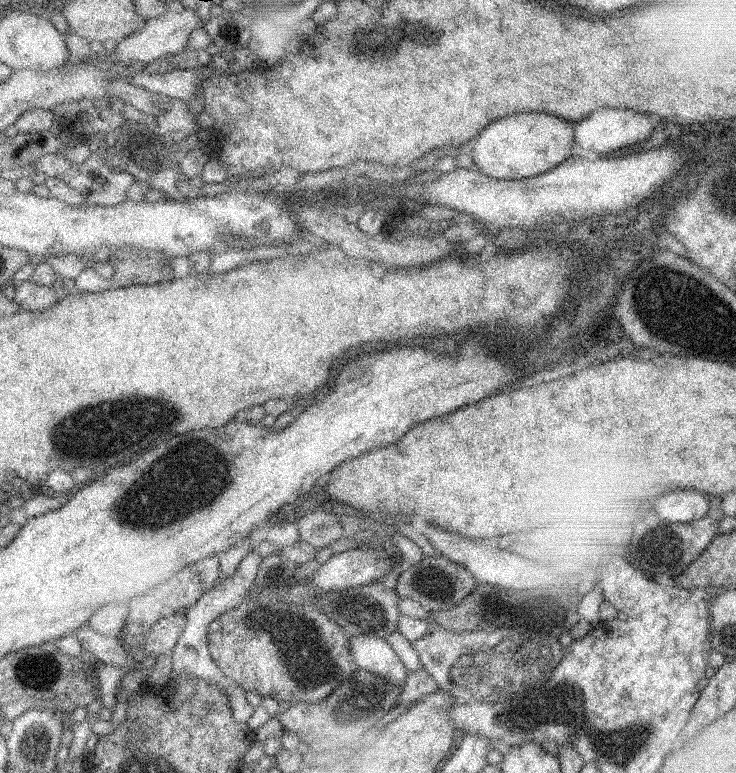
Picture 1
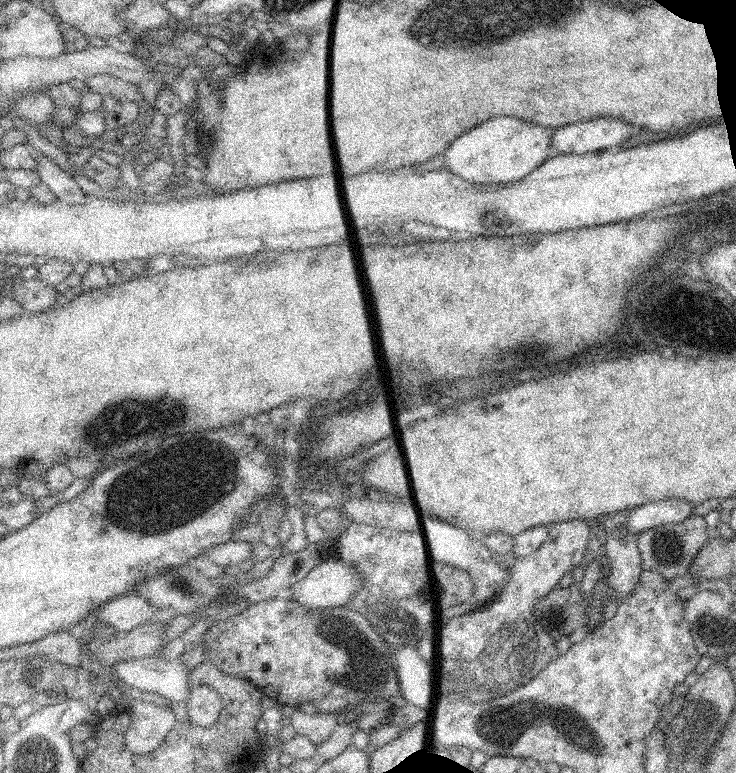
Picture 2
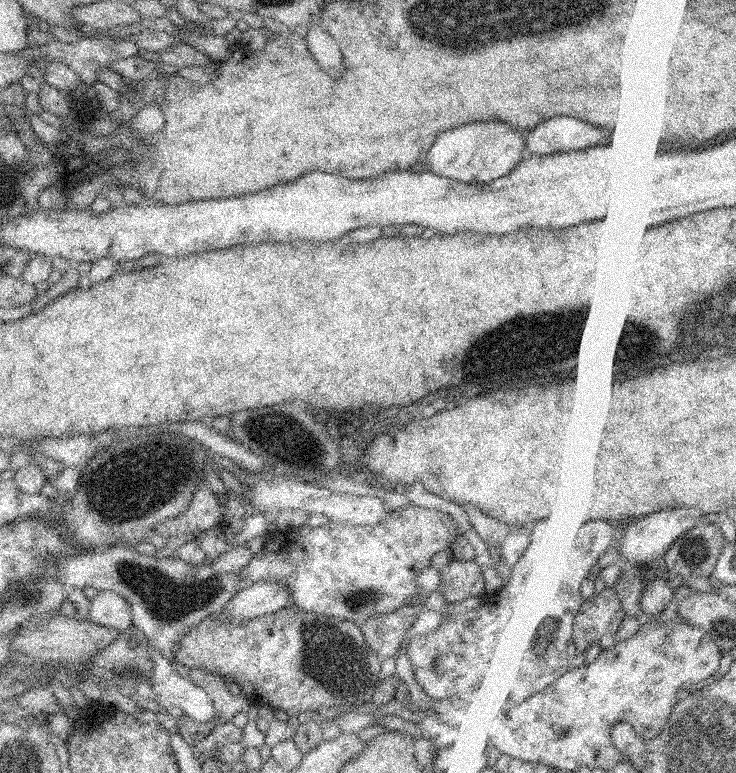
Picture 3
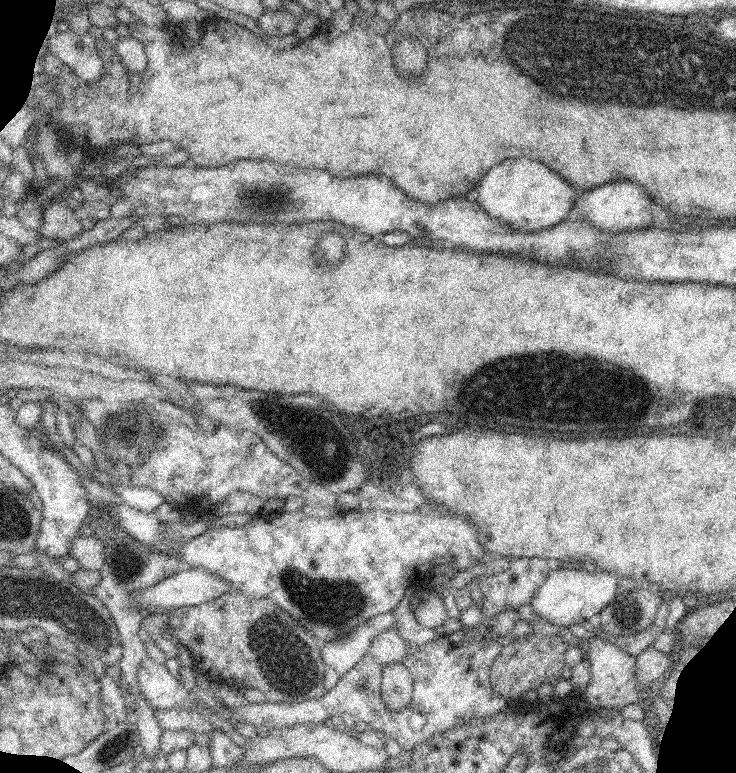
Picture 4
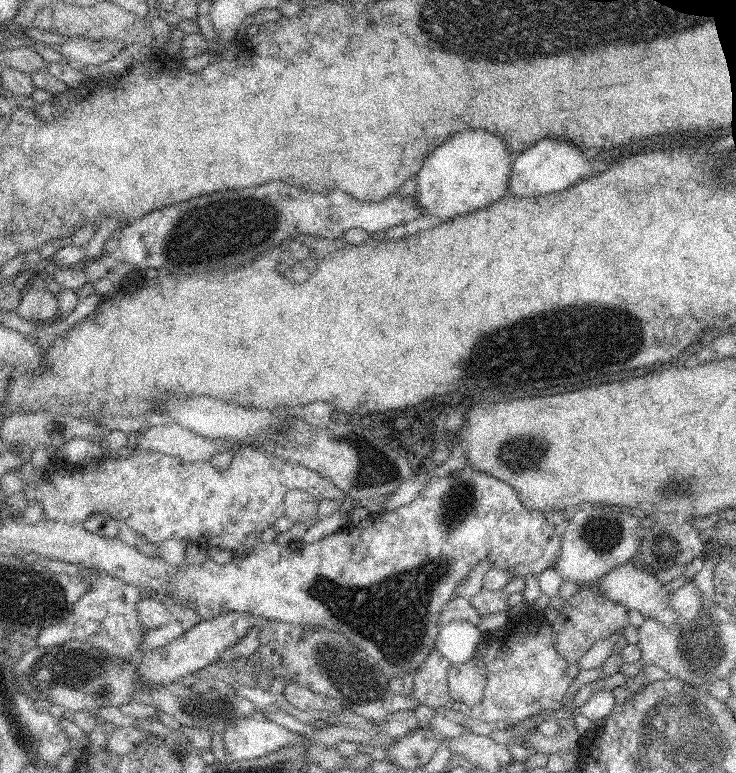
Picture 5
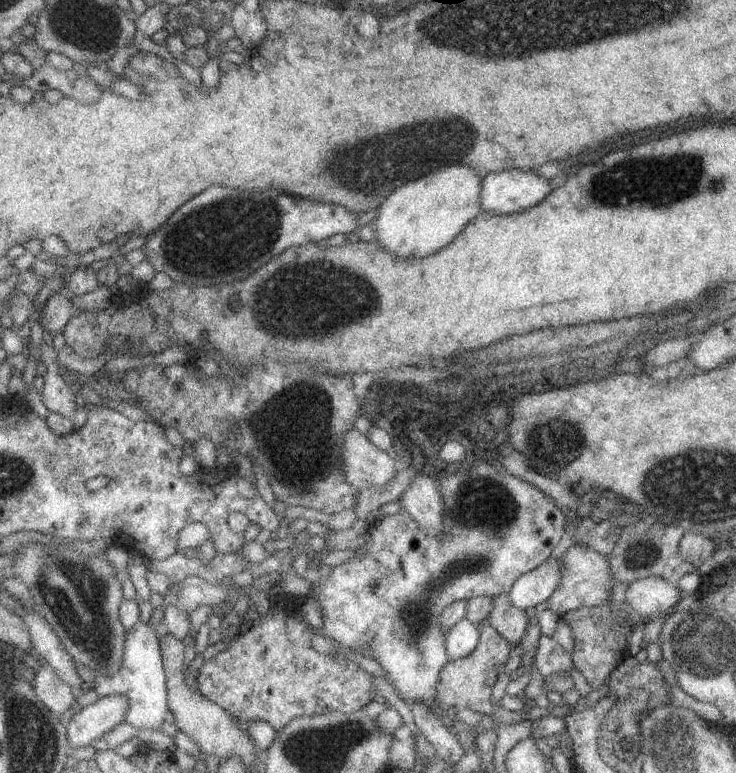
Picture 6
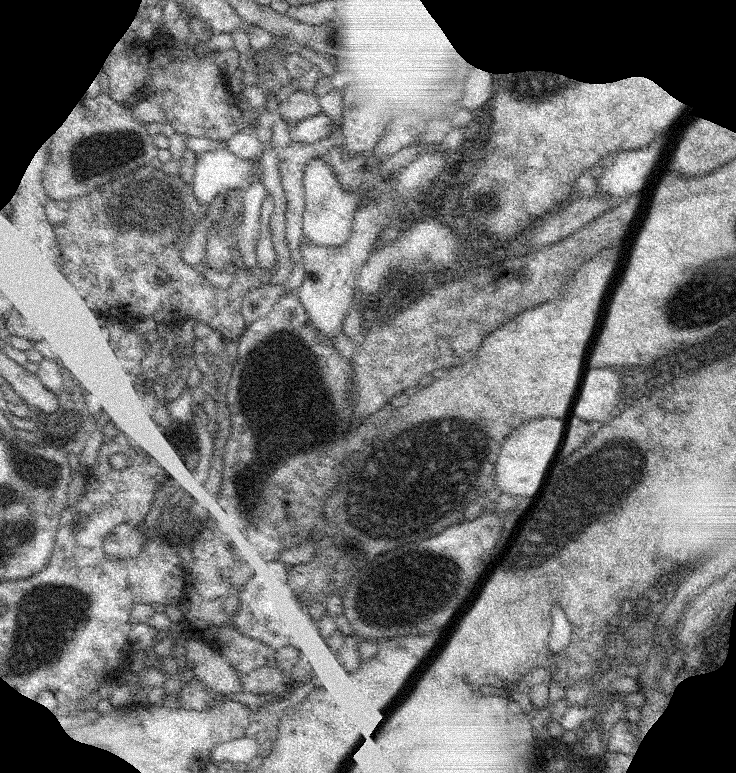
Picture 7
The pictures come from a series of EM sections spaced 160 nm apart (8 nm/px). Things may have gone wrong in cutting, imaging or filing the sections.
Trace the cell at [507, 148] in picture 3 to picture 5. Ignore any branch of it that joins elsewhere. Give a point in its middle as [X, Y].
[472, 170]

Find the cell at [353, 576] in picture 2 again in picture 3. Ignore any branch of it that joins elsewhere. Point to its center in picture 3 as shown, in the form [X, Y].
[263, 598]

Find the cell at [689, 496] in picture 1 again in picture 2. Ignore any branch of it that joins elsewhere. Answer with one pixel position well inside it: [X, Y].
[652, 514]

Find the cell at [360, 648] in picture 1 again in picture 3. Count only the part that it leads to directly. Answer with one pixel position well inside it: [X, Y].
[568, 726]

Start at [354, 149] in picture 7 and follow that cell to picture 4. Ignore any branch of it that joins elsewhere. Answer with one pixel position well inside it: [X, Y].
[612, 684]

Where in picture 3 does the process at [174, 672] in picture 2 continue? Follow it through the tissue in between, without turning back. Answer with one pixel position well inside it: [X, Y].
[171, 690]

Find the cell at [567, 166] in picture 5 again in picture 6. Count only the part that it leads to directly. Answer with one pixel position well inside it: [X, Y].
[508, 193]

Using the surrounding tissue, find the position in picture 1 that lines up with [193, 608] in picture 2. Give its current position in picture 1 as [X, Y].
[186, 609]

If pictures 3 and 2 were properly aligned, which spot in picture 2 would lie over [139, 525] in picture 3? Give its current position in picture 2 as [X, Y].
[165, 530]

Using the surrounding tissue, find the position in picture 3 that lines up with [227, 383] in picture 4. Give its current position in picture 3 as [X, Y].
[214, 412]

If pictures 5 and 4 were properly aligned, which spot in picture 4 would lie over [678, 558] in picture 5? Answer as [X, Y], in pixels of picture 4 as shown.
[628, 627]

